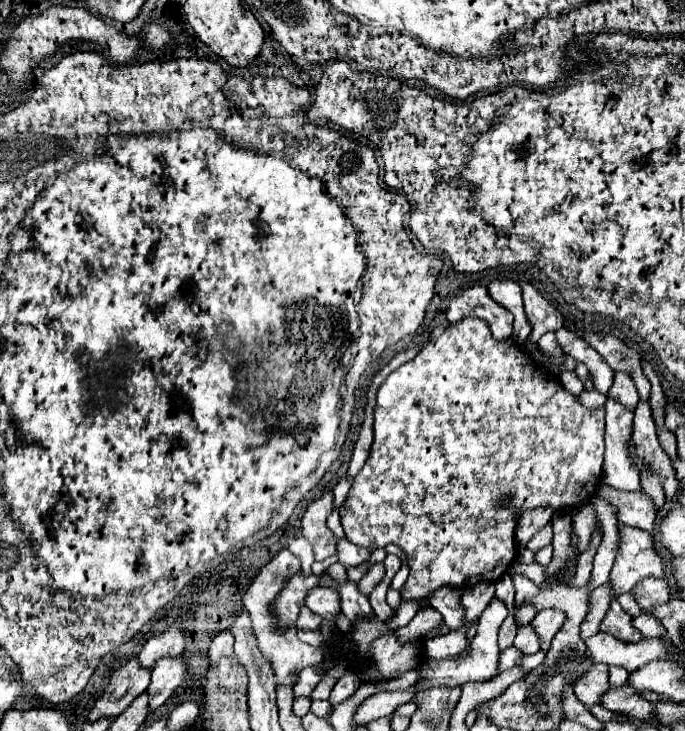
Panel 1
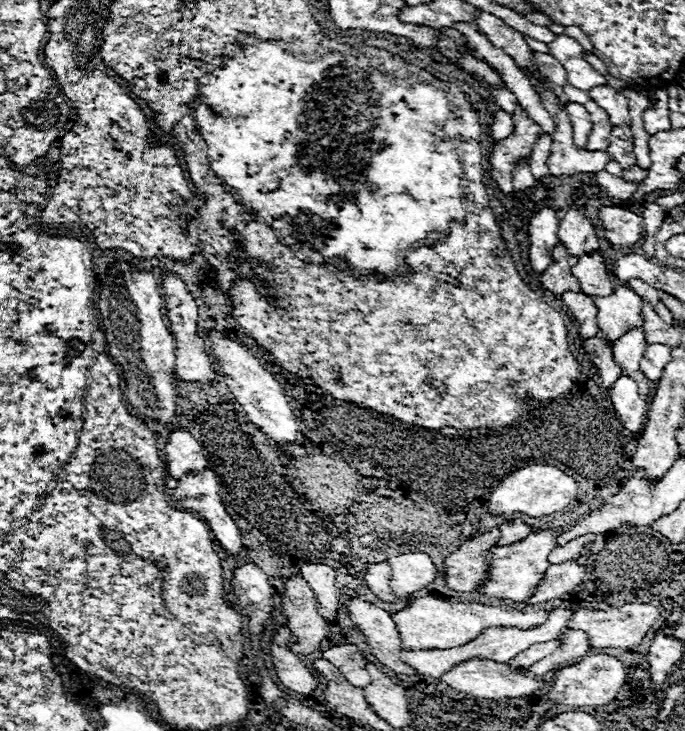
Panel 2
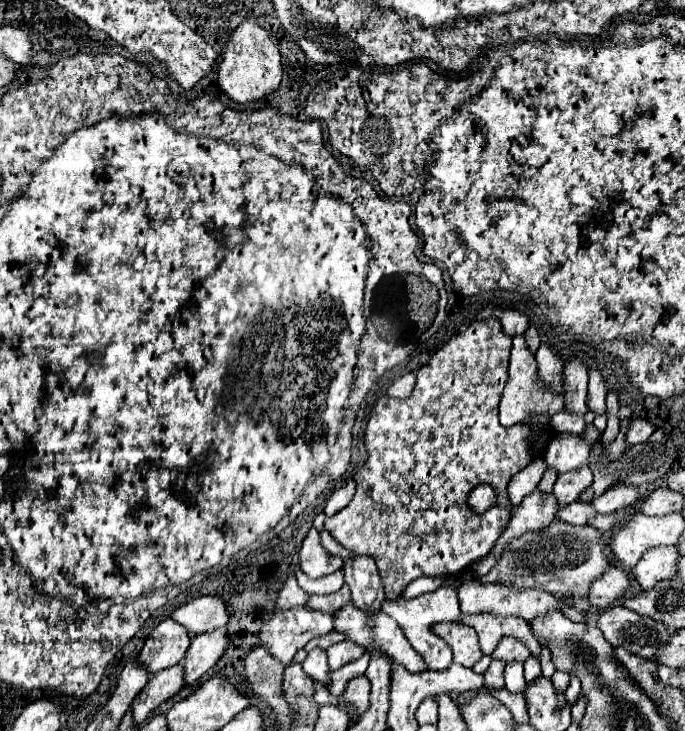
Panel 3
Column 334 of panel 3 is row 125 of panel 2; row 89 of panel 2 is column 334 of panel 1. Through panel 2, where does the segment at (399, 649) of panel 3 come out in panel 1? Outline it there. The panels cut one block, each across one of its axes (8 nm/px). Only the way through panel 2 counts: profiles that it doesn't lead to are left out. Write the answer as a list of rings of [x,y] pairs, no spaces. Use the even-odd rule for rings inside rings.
[[[312,588],[312,592],[308,592],[308,600],[304,600],[304,604],[324,616],[324,618],[332,618],[334,614],[340,612],[340,602],[338,602],[338,594],[332,588]]]

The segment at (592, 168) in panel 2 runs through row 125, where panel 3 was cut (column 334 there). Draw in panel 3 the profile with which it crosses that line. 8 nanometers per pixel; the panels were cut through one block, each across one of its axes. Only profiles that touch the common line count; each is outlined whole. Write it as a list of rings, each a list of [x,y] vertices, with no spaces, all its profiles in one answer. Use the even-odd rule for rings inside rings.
[[[312,526],[300,548],[300,568],[312,578],[320,578],[340,570],[342,564],[344,560],[340,556],[332,556],[324,550],[318,530]]]

